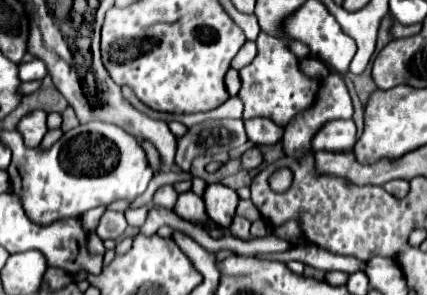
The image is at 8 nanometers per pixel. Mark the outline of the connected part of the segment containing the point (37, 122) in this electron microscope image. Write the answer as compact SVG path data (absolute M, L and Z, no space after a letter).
M34 110L34 114L24 116L16 130L20 130L20 134L24 134L24 142L28 142L28 146L40 146L44 134L46 134L46 114L42 110Z

